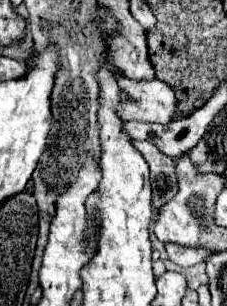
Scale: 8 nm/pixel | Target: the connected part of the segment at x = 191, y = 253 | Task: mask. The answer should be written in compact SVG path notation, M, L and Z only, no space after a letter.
M166 244L166 252L168 258L178 264L178 266L194 266L198 262L204 262L208 258L208 250L206 248L186 248L180 244Z

